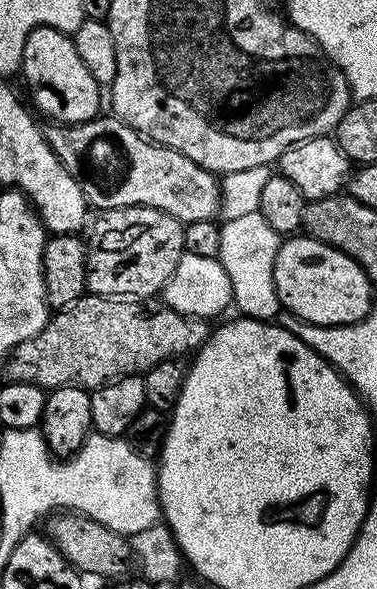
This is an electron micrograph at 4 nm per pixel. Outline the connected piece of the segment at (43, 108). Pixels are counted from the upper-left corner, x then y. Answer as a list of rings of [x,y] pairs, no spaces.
[[[39,27],[26,37],[26,45],[22,49],[22,61],[20,71],[24,75],[24,83],[28,86],[28,95],[32,98],[31,106],[37,112],[48,118],[52,123],[85,123],[97,118],[100,111],[100,91],[102,84],[94,81],[86,69],[86,64],[78,57],[78,49],[74,49],[74,41],[67,31],[59,31],[53,27]]]

